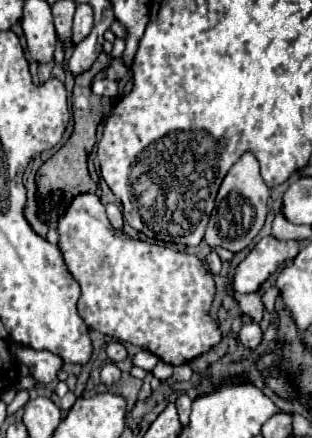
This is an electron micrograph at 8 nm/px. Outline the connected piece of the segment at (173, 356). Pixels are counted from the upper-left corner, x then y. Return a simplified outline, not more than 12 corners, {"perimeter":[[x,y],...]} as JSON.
{"perimeter":[[96,194],[58,220],[92,330],[172,366],[220,342],[204,260]]}

